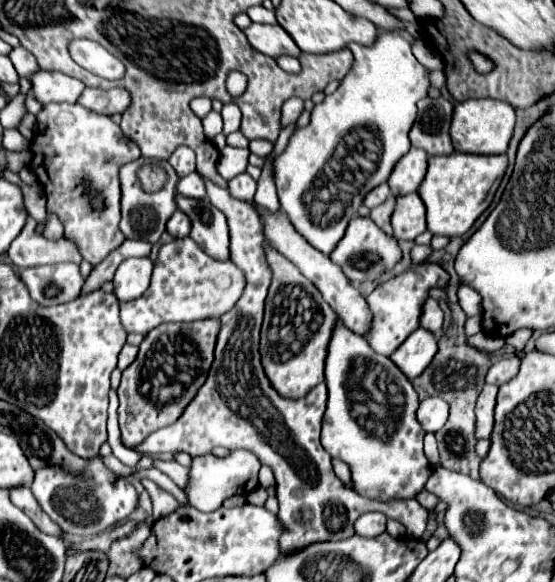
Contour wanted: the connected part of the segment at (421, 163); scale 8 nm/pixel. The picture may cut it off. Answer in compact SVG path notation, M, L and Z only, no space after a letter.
M412 147L392 169L392 175L388 177L388 185L392 189L392 195L408 195L418 189L418 185L424 179L426 173L426 151Z

